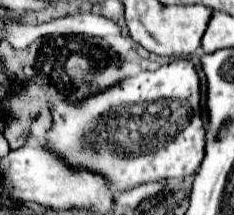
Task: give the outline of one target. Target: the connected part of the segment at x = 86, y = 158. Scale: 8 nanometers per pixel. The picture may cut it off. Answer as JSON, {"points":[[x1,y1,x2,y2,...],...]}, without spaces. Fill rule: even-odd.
{"points":[[178,58,170,64,160,66,154,72,140,72,132,78,122,80,114,88,90,96,84,102,52,104,52,130,46,140,62,152,74,166,94,168,104,174,112,188,132,188,142,182,158,182,168,178,192,176,202,164,206,148,206,130,202,124,202,100,200,100,200,76,192,60]]}

